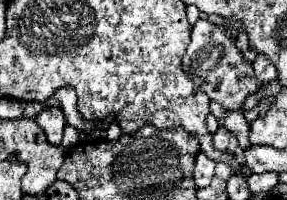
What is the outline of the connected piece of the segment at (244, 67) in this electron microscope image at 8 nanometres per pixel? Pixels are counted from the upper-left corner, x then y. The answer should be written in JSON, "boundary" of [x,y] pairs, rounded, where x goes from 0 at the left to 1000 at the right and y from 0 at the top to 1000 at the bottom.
{"boundary":[[[690,95],[669,135],[669,205],[641,255],[634,335],[669,415],[690,425],[739,505],[767,515],[787,555],[836,555],[850,495],[899,445],[878,315],[843,285],[815,205],[780,155],[725,95]]]}

